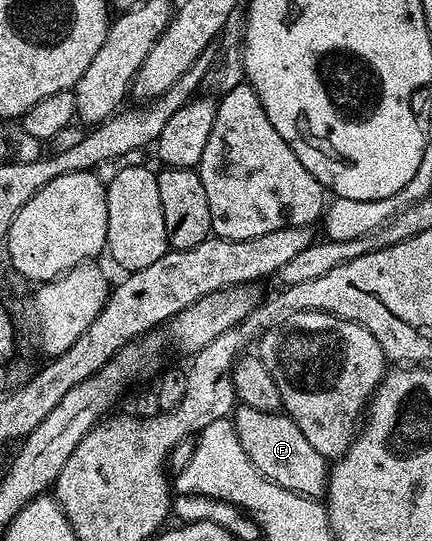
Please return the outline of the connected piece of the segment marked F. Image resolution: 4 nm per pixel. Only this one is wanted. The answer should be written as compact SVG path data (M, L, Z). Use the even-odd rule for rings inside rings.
M241 405L231 417L239 443L247 451L249 462L258 469L268 481L274 481L287 491L295 491L304 497L324 498L329 487L327 458L319 455L311 443L307 443L303 431L284 412L268 413L255 407Z

